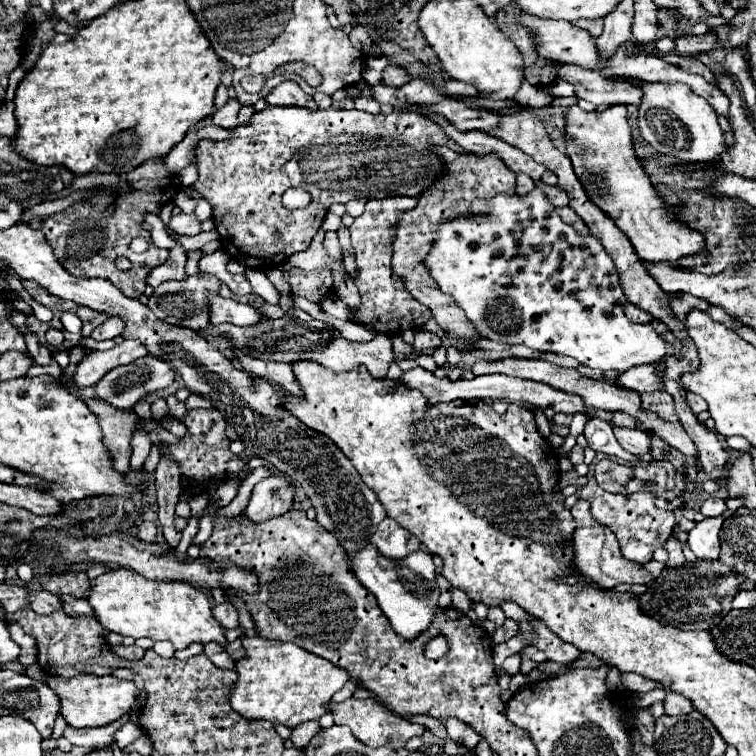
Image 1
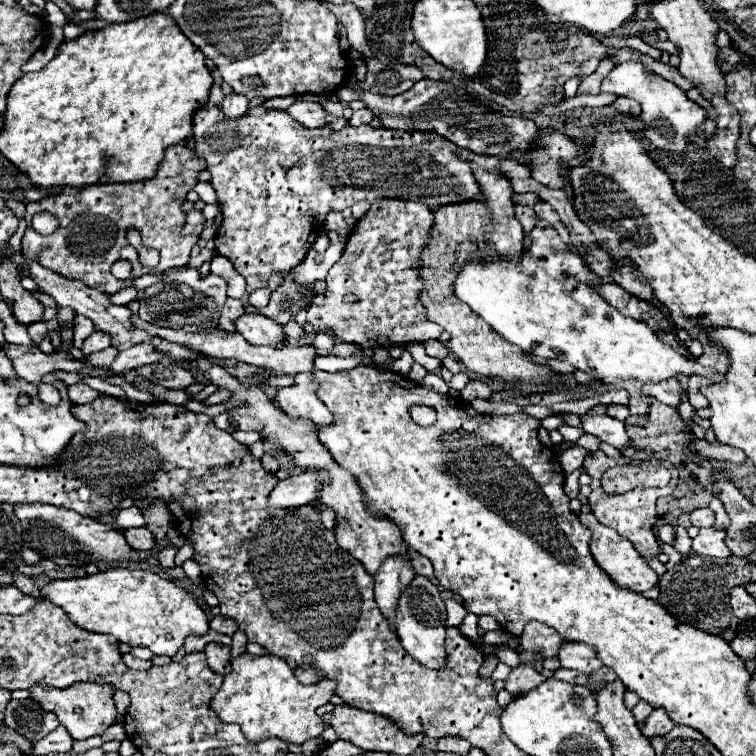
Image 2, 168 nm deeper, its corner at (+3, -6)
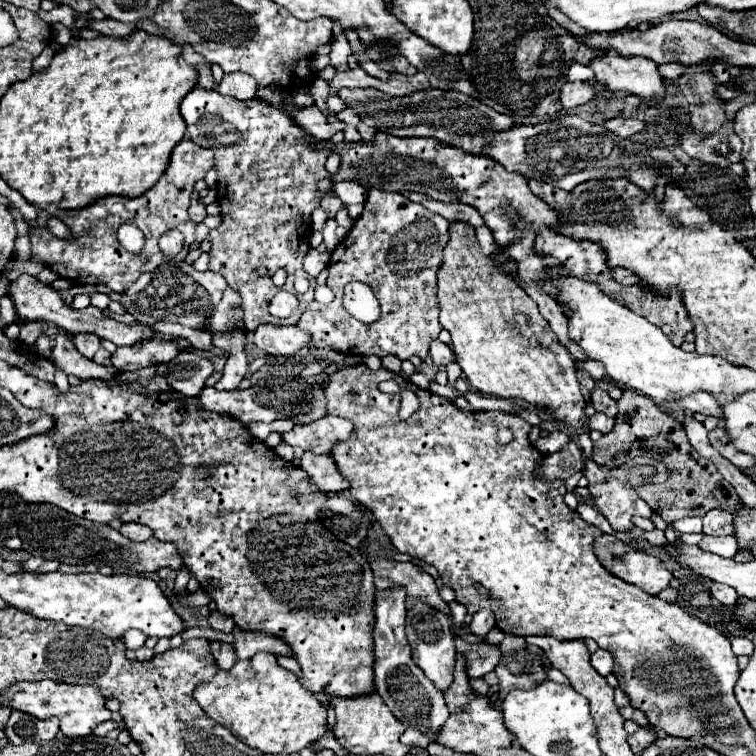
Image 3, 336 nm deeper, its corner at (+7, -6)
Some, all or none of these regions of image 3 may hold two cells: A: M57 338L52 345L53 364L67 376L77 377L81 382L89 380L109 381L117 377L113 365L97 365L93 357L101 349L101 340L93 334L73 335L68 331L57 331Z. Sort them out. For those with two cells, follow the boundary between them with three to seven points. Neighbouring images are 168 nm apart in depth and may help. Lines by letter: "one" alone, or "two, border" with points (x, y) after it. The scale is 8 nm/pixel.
A: two, border (75, 335), (73, 337), (75, 348), (83, 356), (92, 360)

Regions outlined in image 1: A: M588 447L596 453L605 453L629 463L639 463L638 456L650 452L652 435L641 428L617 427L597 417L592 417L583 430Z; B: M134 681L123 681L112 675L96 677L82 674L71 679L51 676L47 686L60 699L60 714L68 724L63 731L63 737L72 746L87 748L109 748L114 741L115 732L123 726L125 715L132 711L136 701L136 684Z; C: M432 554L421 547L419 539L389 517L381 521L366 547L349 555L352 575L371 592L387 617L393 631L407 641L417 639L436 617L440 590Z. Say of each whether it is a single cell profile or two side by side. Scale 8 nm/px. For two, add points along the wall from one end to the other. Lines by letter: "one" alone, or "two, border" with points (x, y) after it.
A: two, border (614, 426), (612, 431), (616, 440), (626, 450), (637, 456)
B: two, border (123, 718), (102, 726), (76, 728), (68, 725)
C: two, border (369, 542), (381, 554), (391, 558), (403, 558), (422, 548)

